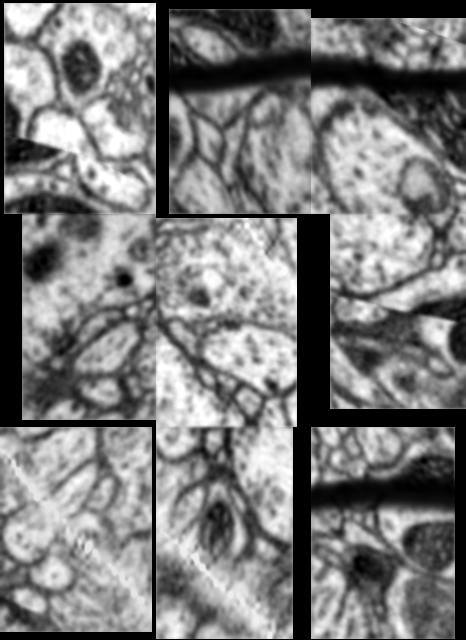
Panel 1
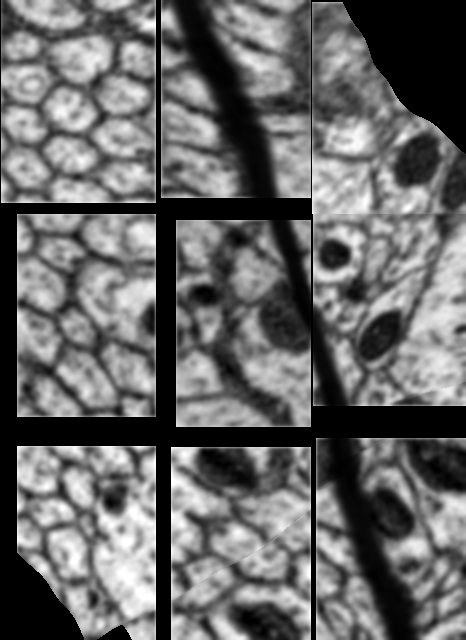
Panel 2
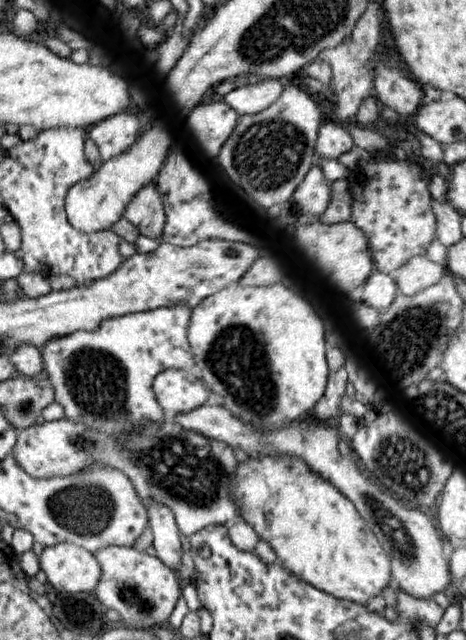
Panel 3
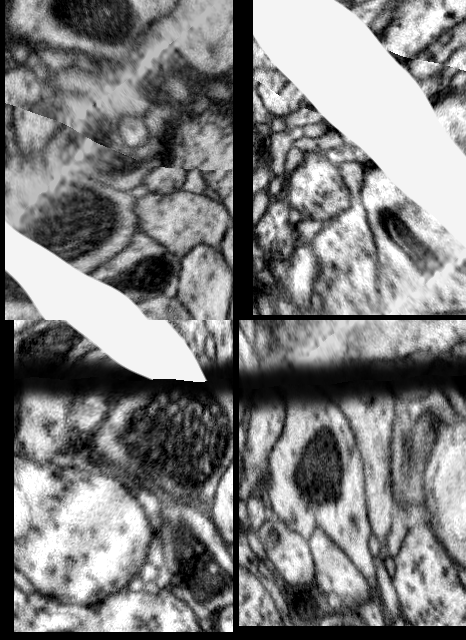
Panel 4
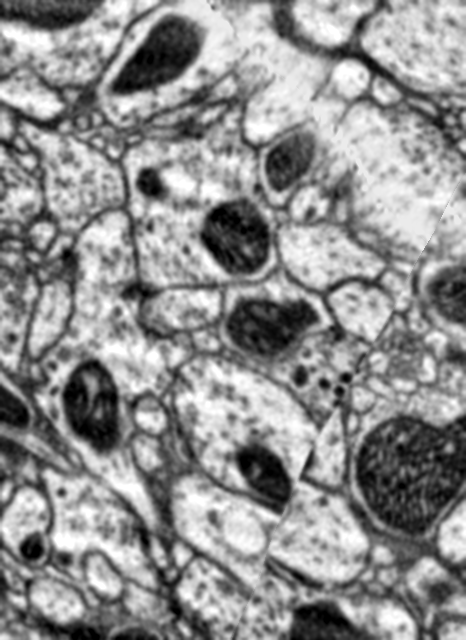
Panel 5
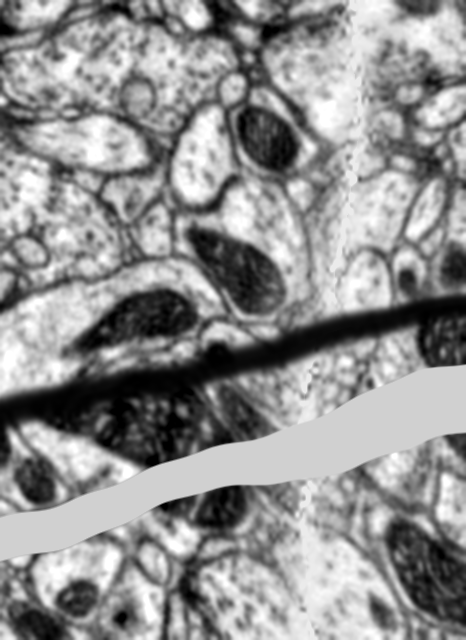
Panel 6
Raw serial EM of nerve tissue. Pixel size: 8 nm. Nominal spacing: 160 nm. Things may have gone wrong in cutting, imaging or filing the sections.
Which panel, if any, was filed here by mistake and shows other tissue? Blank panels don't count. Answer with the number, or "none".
2

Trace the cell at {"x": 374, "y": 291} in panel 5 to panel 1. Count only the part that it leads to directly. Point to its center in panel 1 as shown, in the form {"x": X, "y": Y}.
{"x": 26, "y": 535}

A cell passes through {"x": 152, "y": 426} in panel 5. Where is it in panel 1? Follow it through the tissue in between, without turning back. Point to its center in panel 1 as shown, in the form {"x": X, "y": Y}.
{"x": 209, "y": 46}

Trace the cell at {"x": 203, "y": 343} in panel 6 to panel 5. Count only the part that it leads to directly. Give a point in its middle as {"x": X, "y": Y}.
{"x": 250, "y": 433}

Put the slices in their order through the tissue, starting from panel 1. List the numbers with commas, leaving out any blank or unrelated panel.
1, 6, 3, 4, 5

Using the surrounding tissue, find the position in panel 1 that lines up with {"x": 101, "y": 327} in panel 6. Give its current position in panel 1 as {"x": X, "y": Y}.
{"x": 452, "y": 348}

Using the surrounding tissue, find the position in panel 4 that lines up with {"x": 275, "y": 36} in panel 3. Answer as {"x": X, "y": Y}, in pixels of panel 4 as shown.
{"x": 55, "y": 16}

